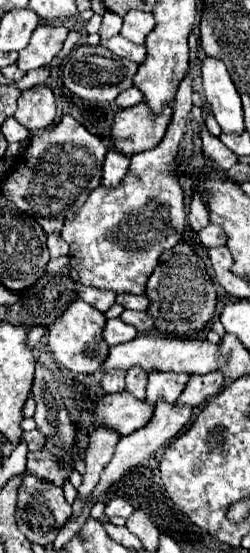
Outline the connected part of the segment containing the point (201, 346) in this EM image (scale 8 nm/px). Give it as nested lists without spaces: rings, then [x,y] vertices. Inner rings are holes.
[[[137,336],[131,342],[111,346],[109,356],[105,364],[101,364],[99,372],[111,372],[111,370],[123,370],[129,368],[141,368],[143,372],[189,372],[189,374],[205,374],[211,370],[219,370],[225,364],[225,360],[217,358],[217,346],[209,344],[207,340],[179,340],[179,338],[163,338],[163,336]],[[157,338],[157,340],[155,340]]]

